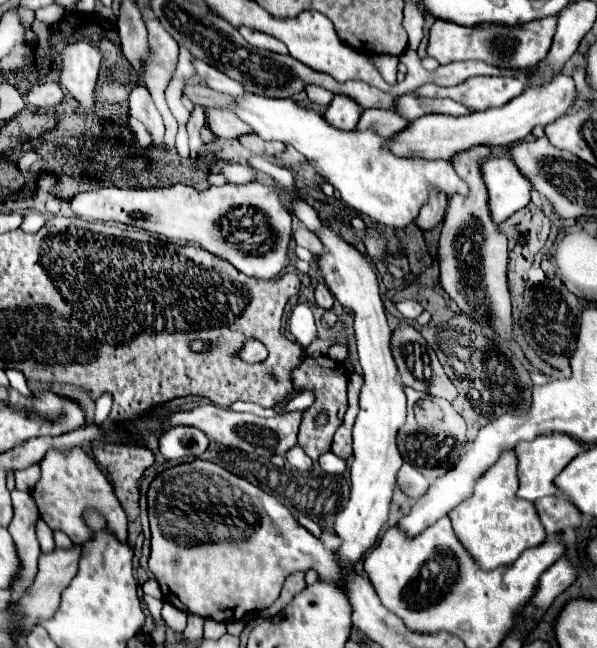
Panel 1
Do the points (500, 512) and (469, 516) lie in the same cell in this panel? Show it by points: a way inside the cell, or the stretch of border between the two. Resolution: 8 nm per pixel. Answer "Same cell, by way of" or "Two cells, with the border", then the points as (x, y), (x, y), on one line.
Same cell, by way of (480, 506)

